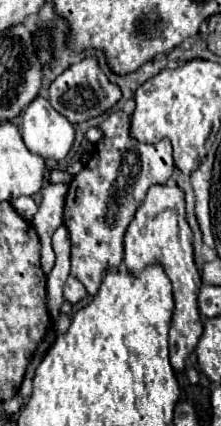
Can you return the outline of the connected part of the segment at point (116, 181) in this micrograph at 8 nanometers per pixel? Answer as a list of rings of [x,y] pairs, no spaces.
[[[115,111],[99,125],[103,141],[97,143],[83,171],[69,183],[65,199],[65,225],[71,239],[71,275],[85,285],[89,295],[97,295],[103,275],[121,265],[125,231],[133,213],[141,201],[145,201],[147,189],[167,183],[175,169],[171,143],[163,139],[155,145],[145,145],[131,139],[129,121],[127,113]]]

